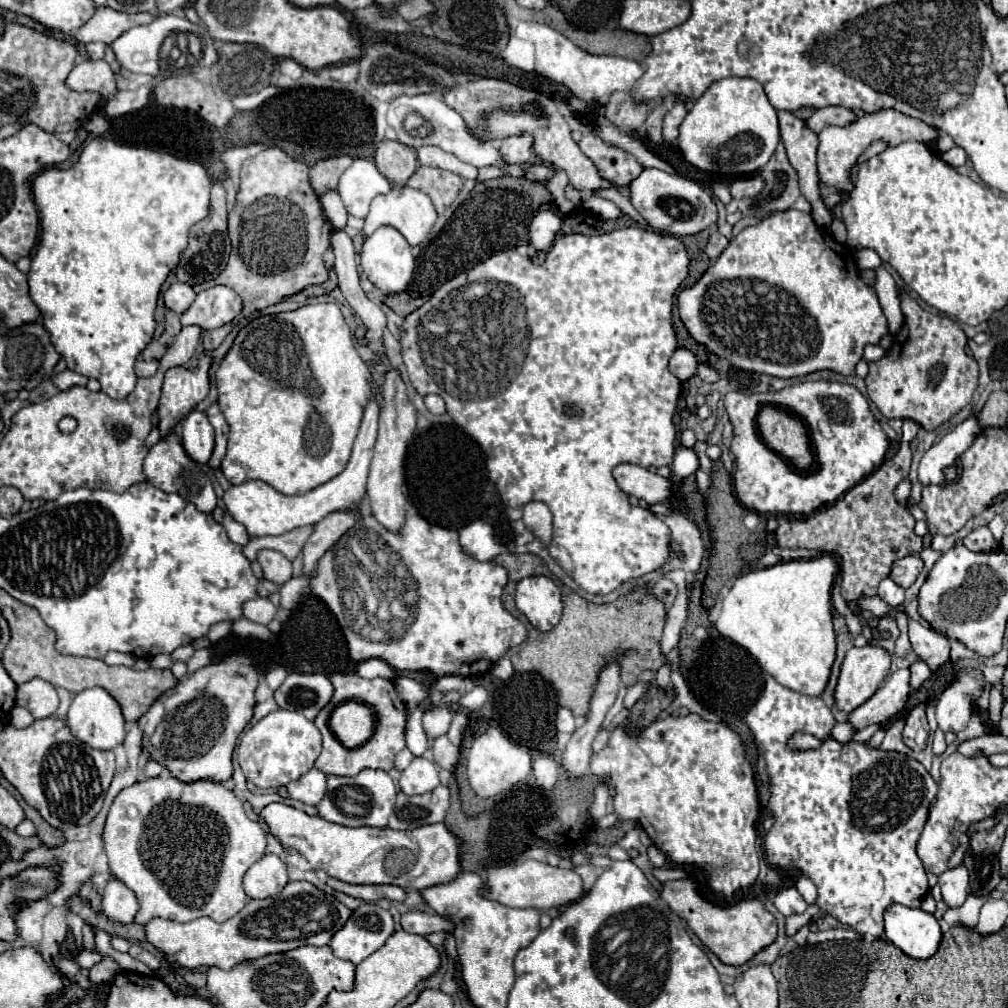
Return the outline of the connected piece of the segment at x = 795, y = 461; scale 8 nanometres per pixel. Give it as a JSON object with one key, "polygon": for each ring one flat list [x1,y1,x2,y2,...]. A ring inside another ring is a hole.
{"polygon":[[763,405,757,415,757,429,763,441,797,471,807,471,815,465,811,439,805,423,783,407]]}

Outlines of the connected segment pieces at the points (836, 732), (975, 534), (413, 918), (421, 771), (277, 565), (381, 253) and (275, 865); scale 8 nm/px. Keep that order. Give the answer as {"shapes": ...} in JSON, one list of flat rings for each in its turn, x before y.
{"shapes":[[[849,721,847,723,837,723,835,727,833,727,833,733,831,733,837,741,841,741,841,743,847,743,847,741,851,741,851,737,855,735,855,731,853,731,853,727,849,727]],[[977,527,963,539,963,545,969,551,991,551,993,543,995,543,995,539,987,527]],[[407,911,401,915,401,927,407,933,427,935,437,931,453,931,453,923,441,915,429,915,421,911]],[[415,757,411,765,401,773,399,785,401,785,401,791,407,795,421,795,421,793,433,791,439,785,439,773,435,763,423,757]],[[263,549,263,551,259,551,257,561,261,563,267,581,273,581,275,585,283,585,285,581,291,579,291,573,293,573,291,561,285,555,281,555,279,551]],[[379,227,371,237,365,239,363,251,361,251,361,267,367,279,385,295,397,295,405,291,413,277,415,259,411,255,411,245,405,241,405,237,393,229,393,227]],[[263,855,243,877,243,887,249,899,267,899,277,895,287,885,287,867,277,855]]]}

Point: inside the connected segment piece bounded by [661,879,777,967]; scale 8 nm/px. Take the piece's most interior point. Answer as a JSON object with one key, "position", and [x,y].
{"position":[736,933]}

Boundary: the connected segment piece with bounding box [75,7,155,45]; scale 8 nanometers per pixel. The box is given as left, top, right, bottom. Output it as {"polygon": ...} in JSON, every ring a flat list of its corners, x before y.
{"polygon":[[101,7,97,9,97,13,83,25,77,29,75,39,83,45,87,43,95,43,95,41,103,41,103,43,111,43,115,41,121,33,125,33,131,27,137,25,147,25,155,19,153,13,121,13,121,11,113,11,111,7]]}

